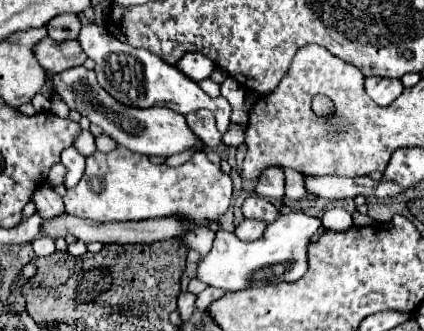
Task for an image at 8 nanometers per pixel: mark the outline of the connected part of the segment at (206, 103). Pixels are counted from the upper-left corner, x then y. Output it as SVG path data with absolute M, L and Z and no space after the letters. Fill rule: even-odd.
M86 24L80 30L78 42L82 44L88 58L96 62L96 76L102 88L110 92L118 102L134 108L150 108L150 106L164 106L170 108L182 116L196 112L200 108L212 110L216 116L216 126L222 134L226 134L230 124L230 104L224 96L210 98L194 80L186 78L176 66L170 66L162 62L156 54L150 54L148 50L132 48L126 42L118 42L104 26L98 24Z

